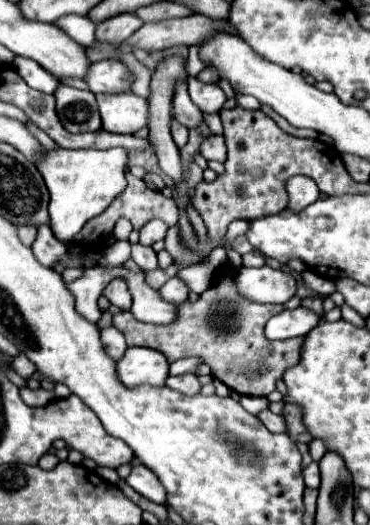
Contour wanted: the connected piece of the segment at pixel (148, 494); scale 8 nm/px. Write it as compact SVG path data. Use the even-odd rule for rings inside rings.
M135 465L131 475L127 477L127 483L145 499L153 501L153 503L165 503L165 495L167 491L163 491L163 485L159 483L159 479L155 477L155 473L151 469L147 469L145 465Z

